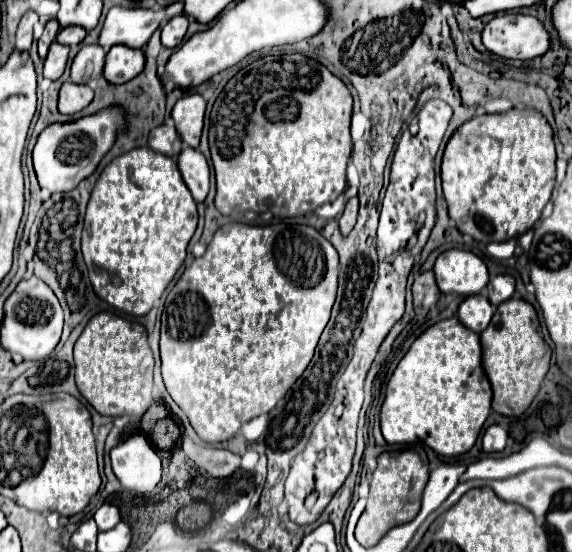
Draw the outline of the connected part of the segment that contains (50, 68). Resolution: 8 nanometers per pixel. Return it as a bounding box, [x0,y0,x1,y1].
[44,42,68,80]

